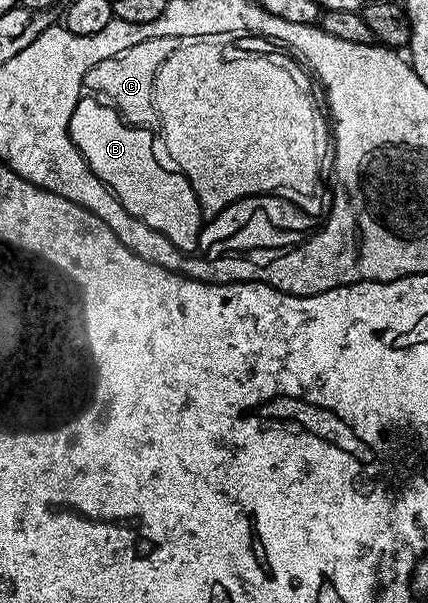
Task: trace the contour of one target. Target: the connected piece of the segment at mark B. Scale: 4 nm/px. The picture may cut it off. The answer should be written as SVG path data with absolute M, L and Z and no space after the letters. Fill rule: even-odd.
M96 96L81 97L70 116L68 129L88 167L111 188L113 197L119 199L128 214L150 224L152 230L162 232L182 253L190 254L200 246L200 201L186 175L172 168L166 170L156 159L152 132L130 125L113 106Z

